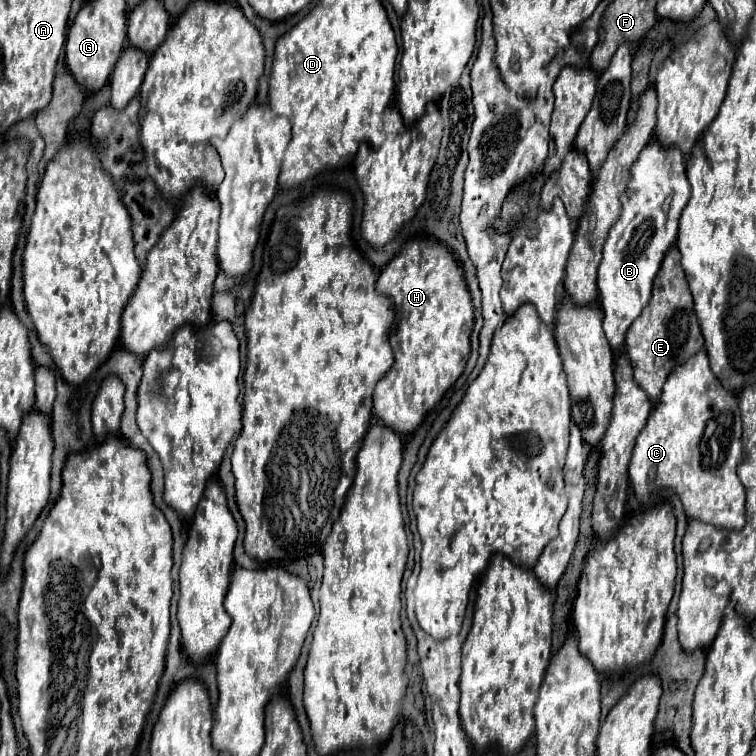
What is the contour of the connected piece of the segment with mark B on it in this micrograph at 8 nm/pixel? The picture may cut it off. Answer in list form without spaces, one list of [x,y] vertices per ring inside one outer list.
[[[651,139],[633,161],[627,187],[621,195],[621,215],[609,229],[603,245],[603,259],[597,271],[599,301],[605,313],[603,331],[613,349],[621,349],[629,325],[641,315],[651,297],[653,279],[665,257],[665,251],[677,239],[679,215],[689,203],[691,187],[685,177],[685,155],[675,145],[667,149]]]

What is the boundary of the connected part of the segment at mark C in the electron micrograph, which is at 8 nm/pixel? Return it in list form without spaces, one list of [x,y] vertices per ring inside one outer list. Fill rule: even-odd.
[[[701,349],[699,353],[689,357],[683,365],[677,365],[669,373],[663,385],[661,397],[651,407],[649,419],[645,427],[641,429],[637,443],[633,447],[633,457],[629,463],[629,479],[639,499],[647,499],[655,489],[669,487],[679,495],[689,519],[699,519],[719,529],[743,529],[745,525],[745,511],[743,511],[745,509],[745,489],[737,473],[737,465],[741,465],[741,461],[743,461],[743,443],[741,443],[741,417],[737,409],[737,399],[713,375],[709,367],[707,351]],[[709,421],[715,421],[713,423],[713,441],[703,441],[705,427]]]

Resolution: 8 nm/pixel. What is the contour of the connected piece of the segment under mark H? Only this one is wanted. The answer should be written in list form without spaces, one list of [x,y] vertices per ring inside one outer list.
[[[415,238],[405,243],[405,247],[387,263],[379,275],[379,293],[391,297],[395,305],[395,325],[391,331],[391,347],[395,353],[395,363],[389,373],[377,383],[373,393],[373,413],[381,419],[385,427],[401,435],[413,433],[425,415],[435,407],[435,403],[453,387],[461,377],[465,363],[469,359],[469,335],[473,331],[473,303],[471,293],[455,255],[439,241]]]

